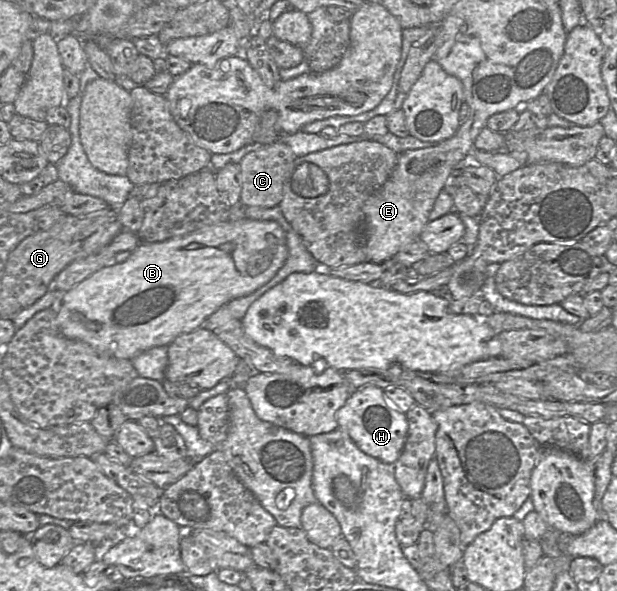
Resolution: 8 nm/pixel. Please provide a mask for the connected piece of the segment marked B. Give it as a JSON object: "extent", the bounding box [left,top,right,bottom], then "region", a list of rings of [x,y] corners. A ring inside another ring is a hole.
{"extent":[56,217,287,360],"region":[[[246,217],[203,227],[164,242],[142,243],[126,261],[101,268],[63,293],[56,326],[65,338],[84,342],[99,354],[132,360],[146,350],[168,346],[179,335],[203,327],[207,318],[221,306],[269,282],[287,256],[286,234],[277,222]]]}

